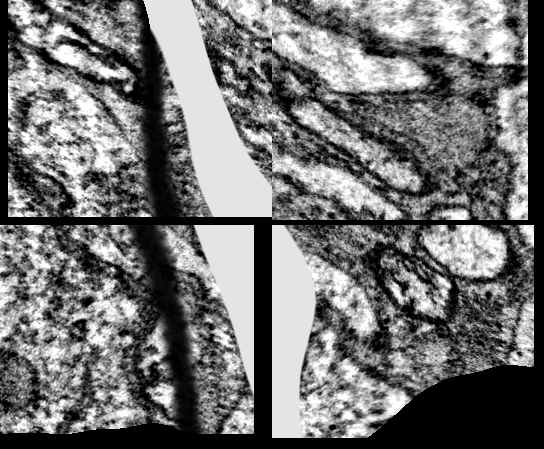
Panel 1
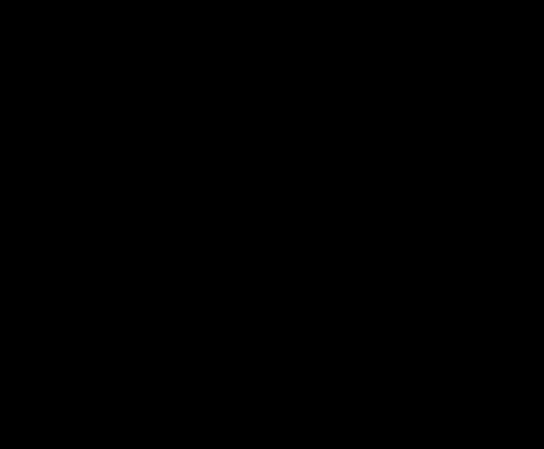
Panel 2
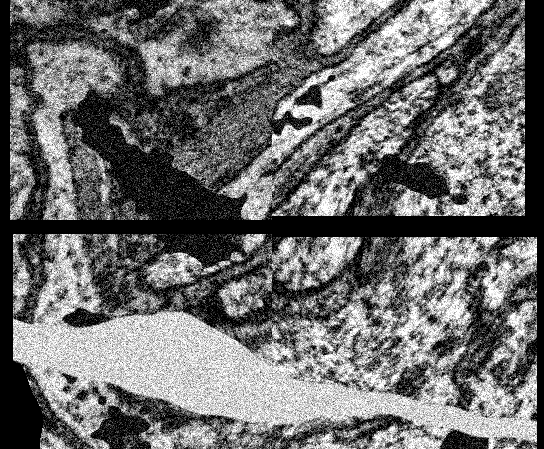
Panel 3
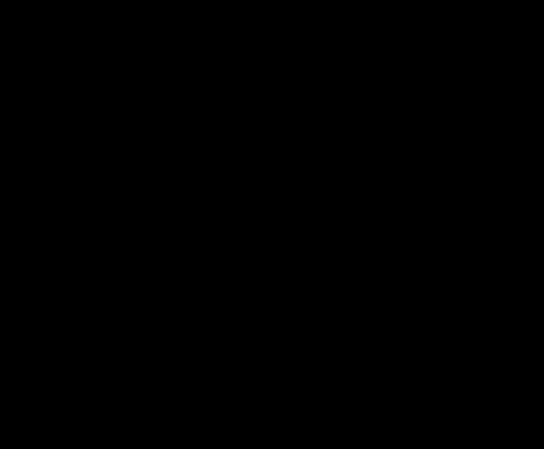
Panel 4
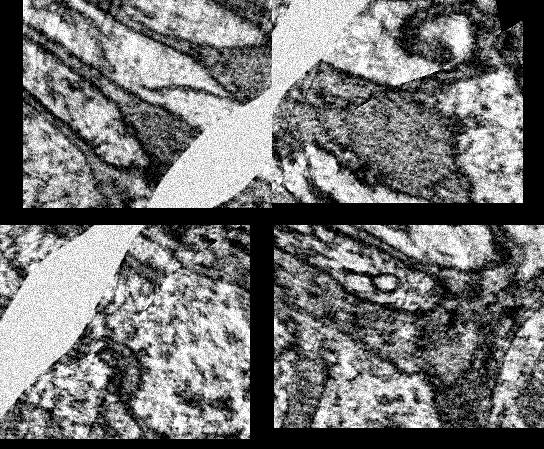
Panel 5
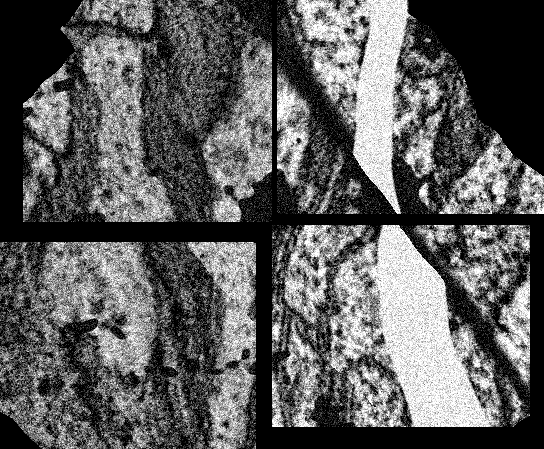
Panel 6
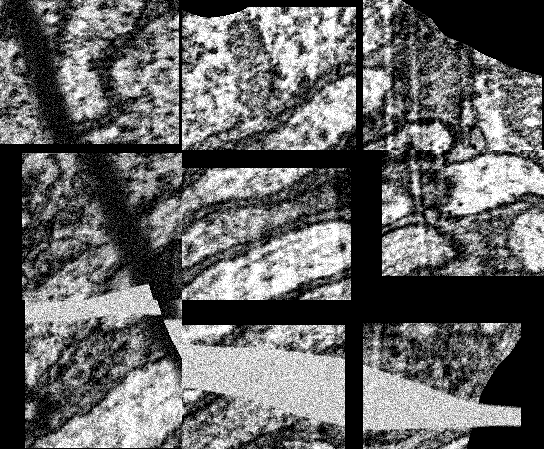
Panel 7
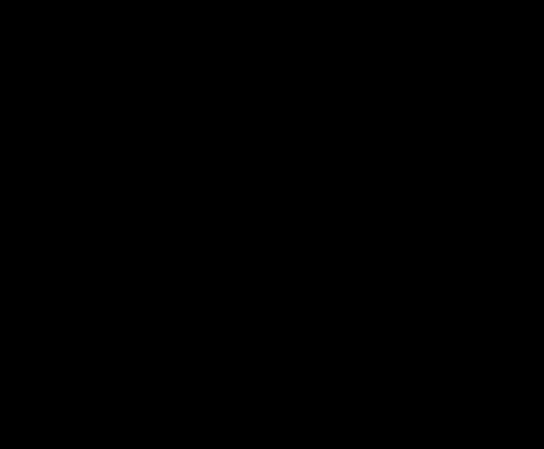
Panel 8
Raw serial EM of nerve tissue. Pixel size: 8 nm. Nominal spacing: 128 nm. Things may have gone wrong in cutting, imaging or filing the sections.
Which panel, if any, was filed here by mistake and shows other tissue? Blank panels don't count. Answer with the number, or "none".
none

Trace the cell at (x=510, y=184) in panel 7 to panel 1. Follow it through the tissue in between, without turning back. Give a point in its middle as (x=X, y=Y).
(x=458, y=237)

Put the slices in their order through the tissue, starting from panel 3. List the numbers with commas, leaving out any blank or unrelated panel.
3, 5, 1, 7, 6

